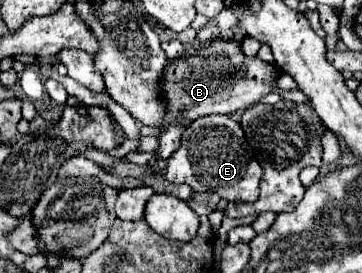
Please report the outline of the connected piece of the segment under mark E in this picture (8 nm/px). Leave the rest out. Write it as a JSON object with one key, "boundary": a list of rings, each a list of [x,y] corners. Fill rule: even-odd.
{"boundary":[[[208,115],[192,121],[184,131],[180,149],[166,161],[168,181],[186,183],[196,193],[216,191],[222,199],[232,203],[254,203],[260,197],[262,167],[248,145],[240,123],[228,115]]]}

